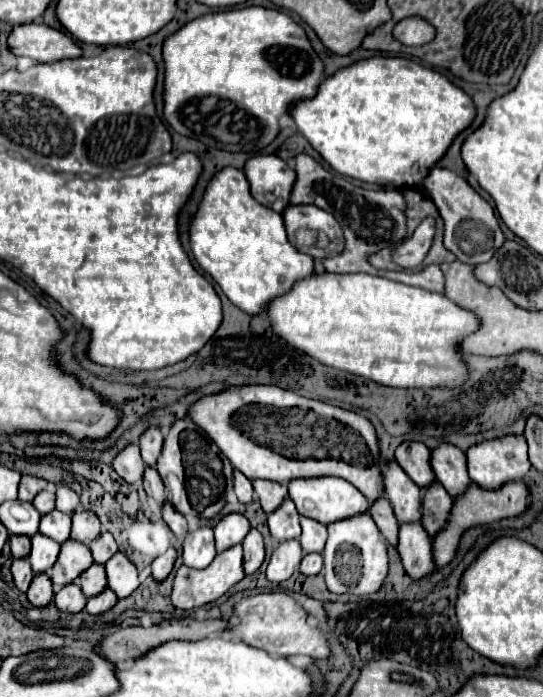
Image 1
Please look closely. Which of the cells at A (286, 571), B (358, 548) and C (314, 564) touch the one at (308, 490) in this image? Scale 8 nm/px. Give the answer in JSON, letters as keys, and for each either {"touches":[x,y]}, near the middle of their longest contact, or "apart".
{"A":"apart","B":{"touches":[348,517]},"C":"apart"}

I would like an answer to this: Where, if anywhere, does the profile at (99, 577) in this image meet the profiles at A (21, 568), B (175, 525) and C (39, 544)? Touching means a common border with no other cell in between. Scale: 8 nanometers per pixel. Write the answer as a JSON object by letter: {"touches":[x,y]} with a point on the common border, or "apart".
{"A":"apart","B":"apart","C":"apart"}

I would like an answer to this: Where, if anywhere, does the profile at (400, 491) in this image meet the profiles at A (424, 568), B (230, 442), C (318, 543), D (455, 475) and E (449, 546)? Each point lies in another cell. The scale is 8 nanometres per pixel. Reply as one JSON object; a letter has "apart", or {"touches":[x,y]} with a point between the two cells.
{"A":{"touches":[410,522]},"B":{"touches":[382,481]},"C":"apart","D":"apart","E":"apart"}

